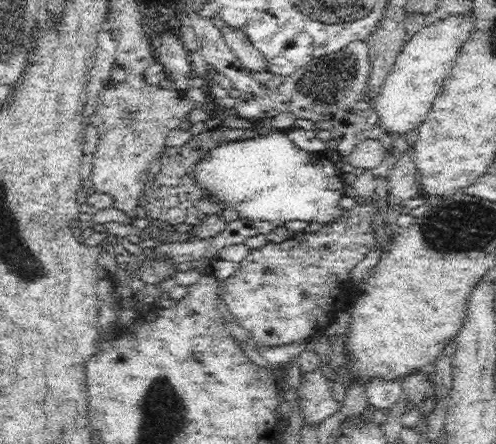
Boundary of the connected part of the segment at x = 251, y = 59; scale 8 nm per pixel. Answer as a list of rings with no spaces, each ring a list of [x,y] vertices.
[[[225,28],[223,36],[238,61],[249,71],[270,70],[266,57],[253,47],[253,44],[247,40],[247,36],[243,32]]]

